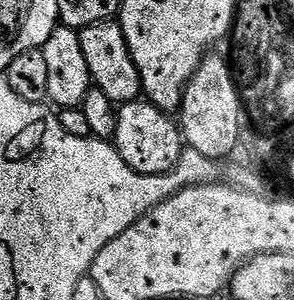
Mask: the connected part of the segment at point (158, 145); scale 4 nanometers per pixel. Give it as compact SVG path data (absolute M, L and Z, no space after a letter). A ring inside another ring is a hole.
M145 99L119 105L116 112L118 122L114 125L112 144L132 171L140 175L160 175L176 167L184 148L184 138L179 122L171 114Z

